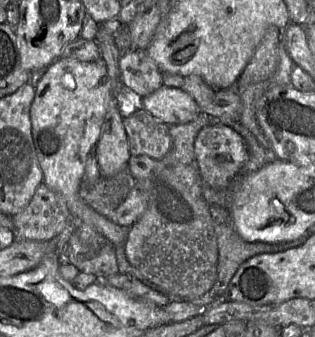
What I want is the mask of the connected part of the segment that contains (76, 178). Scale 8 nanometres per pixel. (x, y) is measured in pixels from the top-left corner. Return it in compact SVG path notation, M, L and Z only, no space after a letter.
M59 58L53 62L35 82L35 96L30 108L32 138L39 166L43 172L43 183L65 198L71 216L78 223L85 223L100 232L113 246L126 244L128 229L96 212L80 196L80 187L89 157L94 153L100 137L105 116L114 99L111 79L105 63L81 62L75 59Z

